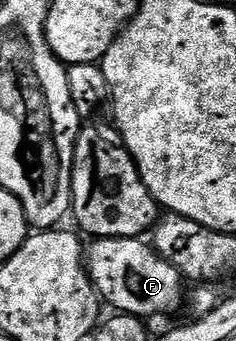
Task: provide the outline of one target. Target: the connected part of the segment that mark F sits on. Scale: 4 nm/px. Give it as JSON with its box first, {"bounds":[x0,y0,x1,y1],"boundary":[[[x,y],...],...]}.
{"bounds":[86,237,186,319],"boundary":[[[102,237],[91,242],[86,249],[86,268],[92,279],[92,286],[105,302],[113,305],[113,310],[120,313],[129,313],[131,317],[149,319],[159,313],[172,313],[180,304],[185,304],[186,289],[184,293],[185,278],[172,266],[169,261],[164,261],[156,254],[147,240],[134,237]]]}

